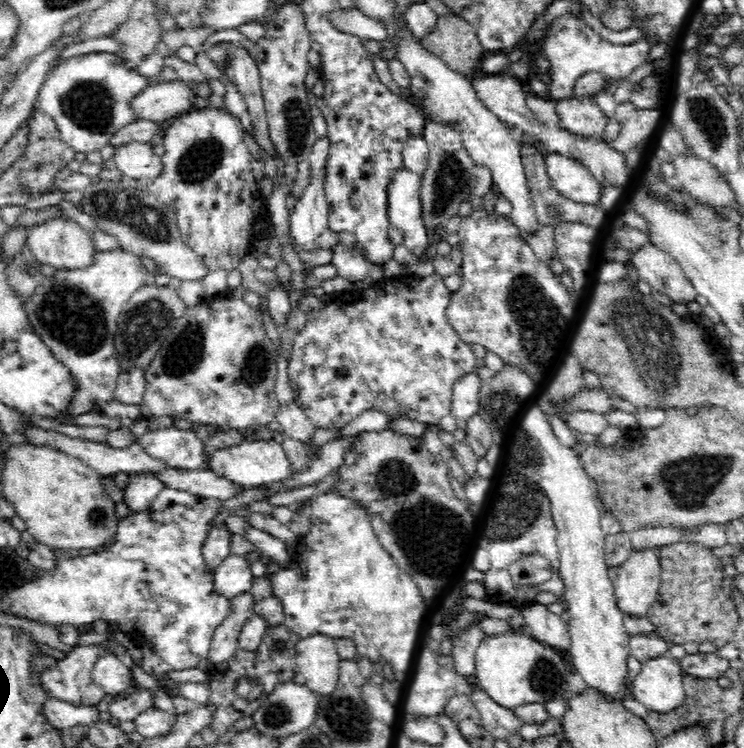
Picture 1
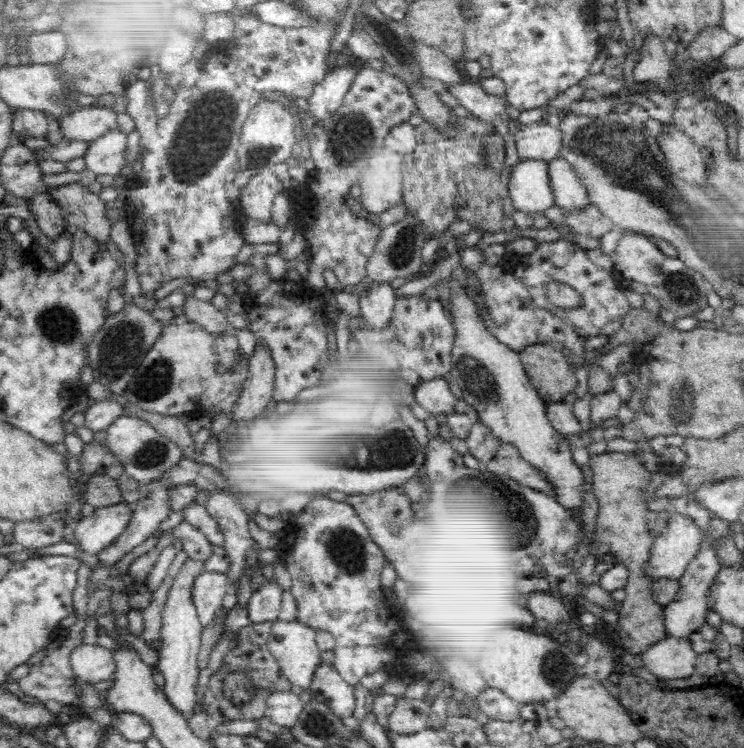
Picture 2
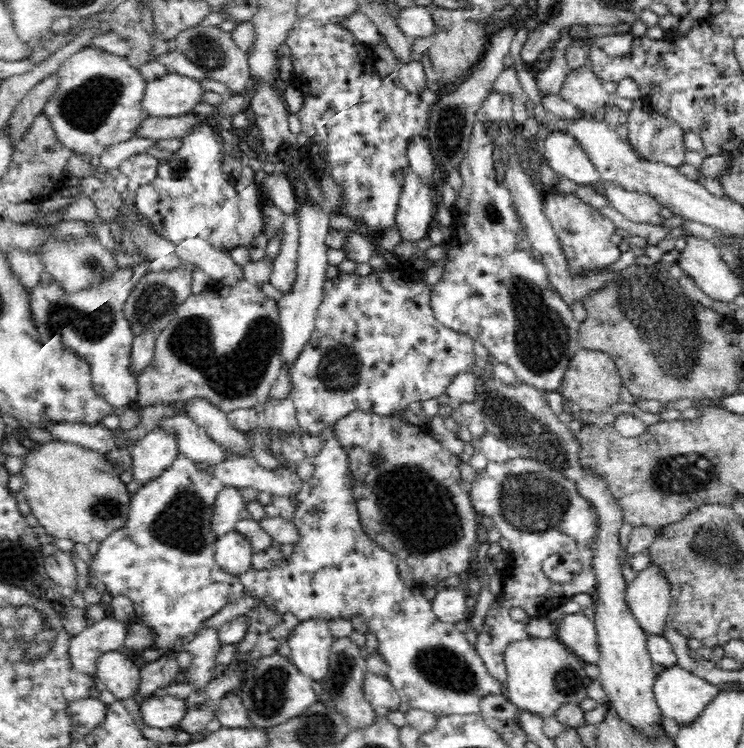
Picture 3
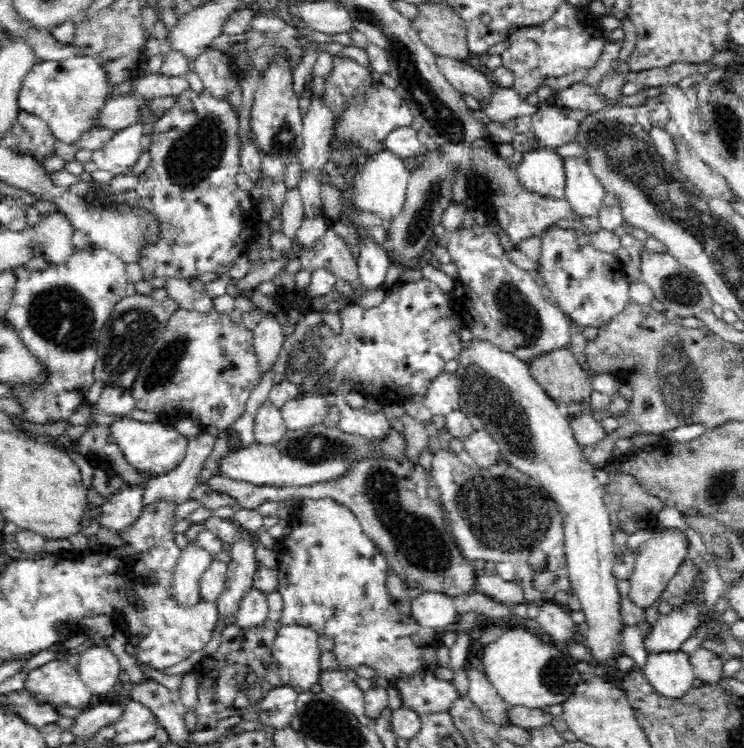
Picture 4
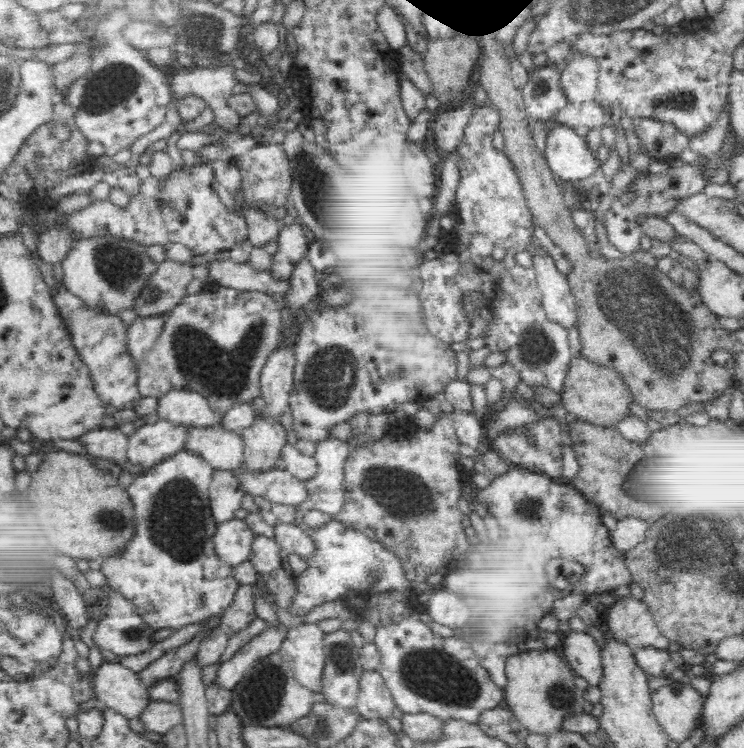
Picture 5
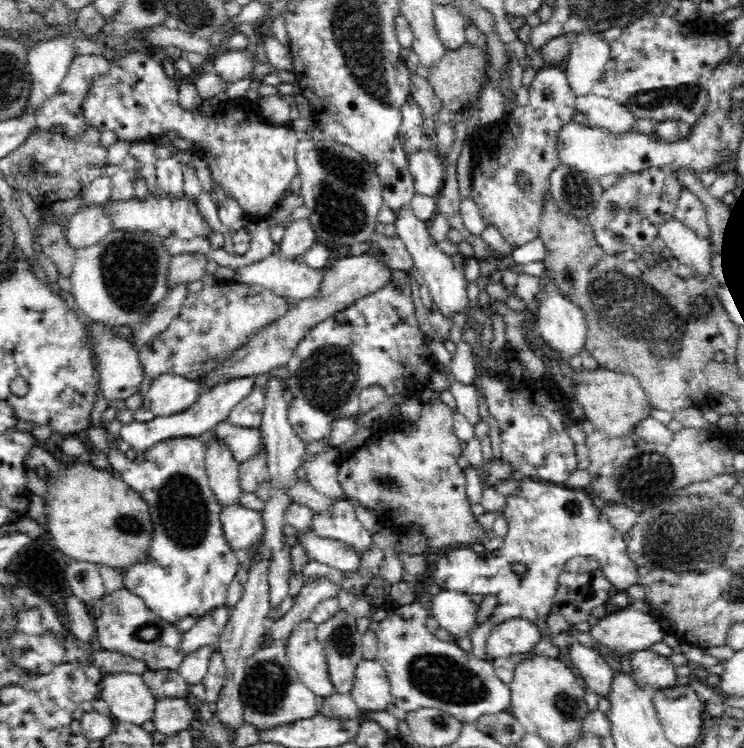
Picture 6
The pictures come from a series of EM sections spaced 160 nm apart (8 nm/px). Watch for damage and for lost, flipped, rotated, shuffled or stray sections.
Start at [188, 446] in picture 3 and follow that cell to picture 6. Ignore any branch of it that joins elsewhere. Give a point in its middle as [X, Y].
[243, 443]

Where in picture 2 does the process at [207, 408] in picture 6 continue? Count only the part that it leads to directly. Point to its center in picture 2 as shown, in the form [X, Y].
[104, 526]

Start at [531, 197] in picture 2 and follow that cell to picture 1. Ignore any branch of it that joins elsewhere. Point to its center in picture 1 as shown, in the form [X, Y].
[570, 177]

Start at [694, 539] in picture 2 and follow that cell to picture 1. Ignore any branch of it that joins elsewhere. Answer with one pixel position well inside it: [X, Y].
[637, 583]

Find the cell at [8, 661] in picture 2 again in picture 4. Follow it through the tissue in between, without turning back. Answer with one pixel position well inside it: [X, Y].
[36, 603]

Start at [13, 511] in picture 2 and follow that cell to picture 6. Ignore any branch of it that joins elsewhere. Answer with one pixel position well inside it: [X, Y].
[94, 518]

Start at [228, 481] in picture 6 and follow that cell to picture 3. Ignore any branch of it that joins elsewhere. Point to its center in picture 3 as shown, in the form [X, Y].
[227, 515]

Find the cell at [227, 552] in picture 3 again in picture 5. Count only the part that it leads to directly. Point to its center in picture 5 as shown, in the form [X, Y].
[234, 541]

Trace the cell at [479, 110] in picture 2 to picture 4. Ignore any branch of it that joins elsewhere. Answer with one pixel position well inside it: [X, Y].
[504, 103]

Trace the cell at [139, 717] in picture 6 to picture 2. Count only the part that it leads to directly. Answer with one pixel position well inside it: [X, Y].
[92, 663]

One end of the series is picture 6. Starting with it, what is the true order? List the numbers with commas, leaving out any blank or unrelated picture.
6, 5, 3, 1, 4, 2

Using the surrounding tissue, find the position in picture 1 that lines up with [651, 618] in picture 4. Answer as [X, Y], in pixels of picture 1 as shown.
[641, 614]

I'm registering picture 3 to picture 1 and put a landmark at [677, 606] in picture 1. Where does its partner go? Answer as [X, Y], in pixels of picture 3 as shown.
[694, 603]

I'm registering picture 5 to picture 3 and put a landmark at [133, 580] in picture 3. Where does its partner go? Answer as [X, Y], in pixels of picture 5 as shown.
[125, 587]

